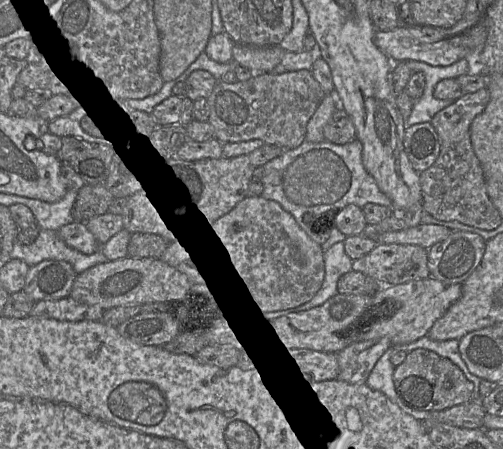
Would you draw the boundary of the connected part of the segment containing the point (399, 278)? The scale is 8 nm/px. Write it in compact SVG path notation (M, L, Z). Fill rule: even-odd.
M377 244L363 257L352 262L352 270L378 281L382 286L395 286L430 276L428 250L412 244Z

